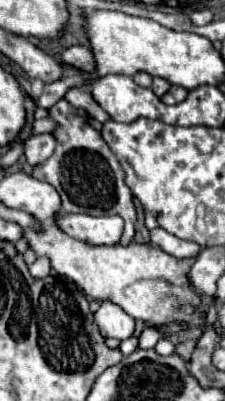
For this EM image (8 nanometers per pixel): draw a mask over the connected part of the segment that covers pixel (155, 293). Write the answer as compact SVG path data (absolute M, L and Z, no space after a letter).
M44 221L40 229L26 227L22 237L28 241L30 249L34 249L36 257L50 259L56 275L74 281L92 300L112 301L134 319L144 319L146 325L162 325L174 319L184 319L192 325L202 323L198 313L184 313L184 305L192 305L194 309L200 305L198 295L190 291L188 283L188 271L194 259L176 259L158 247L140 243L130 243L128 247L92 247L66 235L54 221Z

